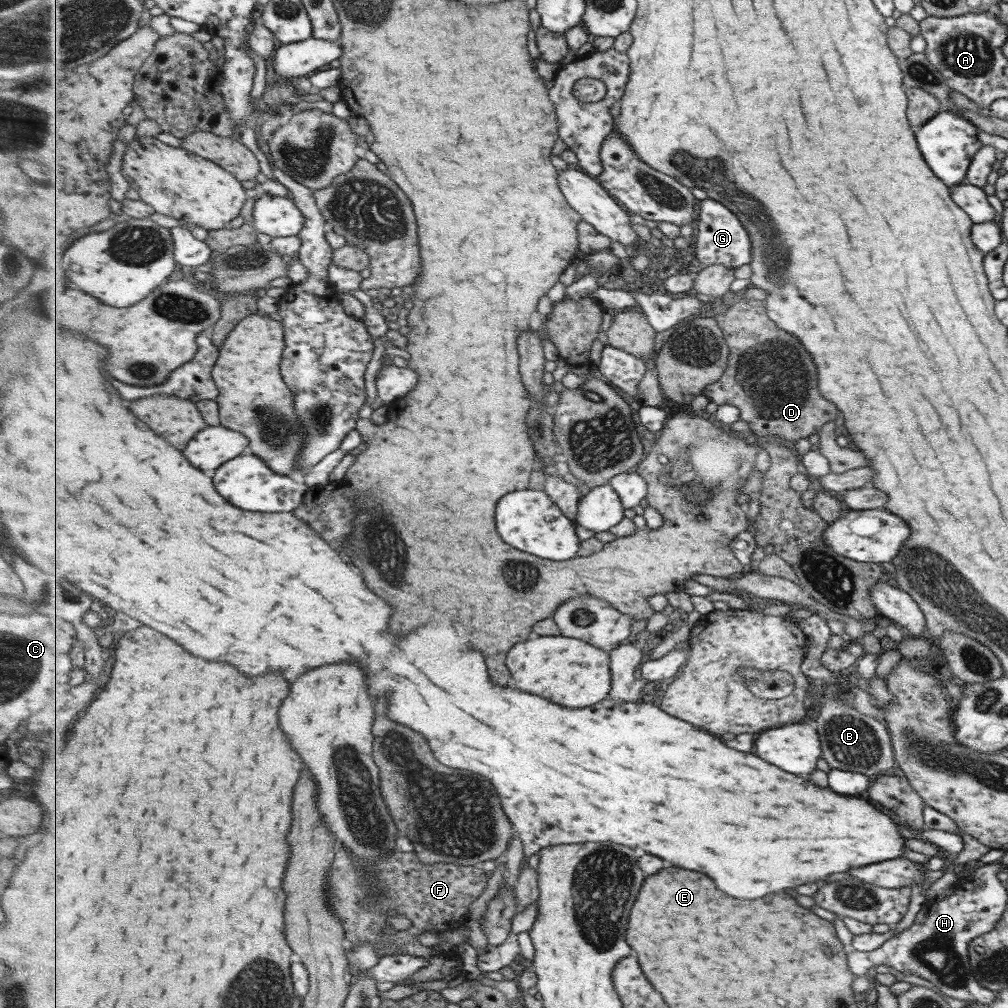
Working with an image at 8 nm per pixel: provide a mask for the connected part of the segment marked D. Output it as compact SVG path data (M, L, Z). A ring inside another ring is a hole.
M751 298L739 300L731 308L724 308L715 315L722 328L725 340L730 346L728 370L714 386L707 389L709 399L719 400L720 405L732 405L740 412L740 420L745 421L758 441L767 438L794 440L808 438L820 432L820 427L835 419L835 406L827 402L817 390L817 372L811 352L801 344L801 340L791 332L781 329L768 315L765 300Z

